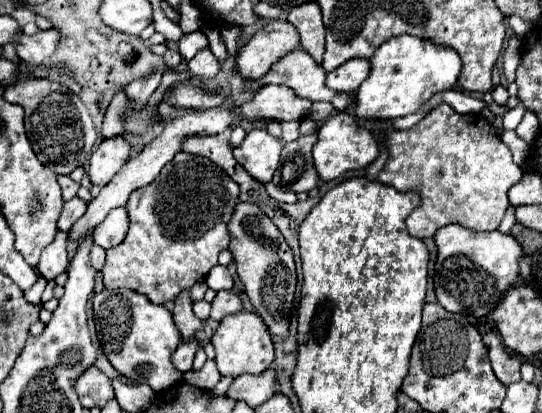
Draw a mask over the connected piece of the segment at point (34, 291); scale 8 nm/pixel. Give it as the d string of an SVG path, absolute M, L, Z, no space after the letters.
M38 276L36 284L34 284L30 290L24 292L24 298L26 298L28 302L32 302L32 304L40 304L40 298L42 298L44 288L46 288L46 280L44 280L44 276Z

